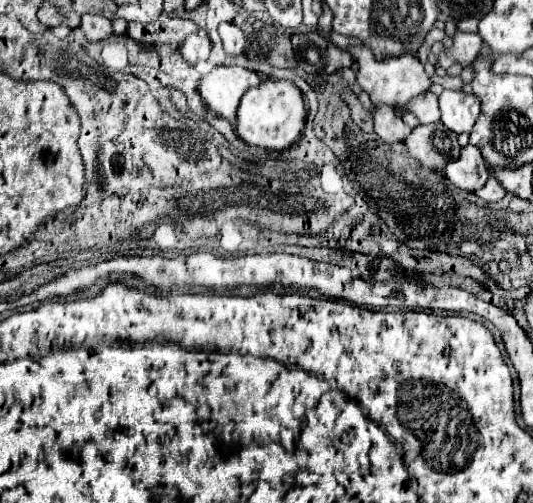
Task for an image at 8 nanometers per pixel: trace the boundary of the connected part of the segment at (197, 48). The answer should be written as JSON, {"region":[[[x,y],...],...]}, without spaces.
{"region":[[[203,29],[189,35],[185,39],[185,43],[181,45],[181,55],[191,65],[195,65],[197,61],[207,61],[209,51],[211,51],[211,41],[209,41],[209,37],[207,37],[207,33]]]}

